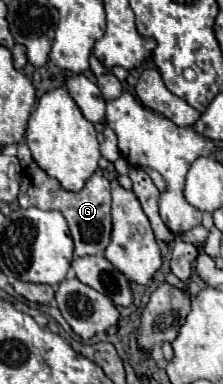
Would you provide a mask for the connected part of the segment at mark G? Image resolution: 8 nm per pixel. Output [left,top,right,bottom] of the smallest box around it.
[19,161,111,255]

